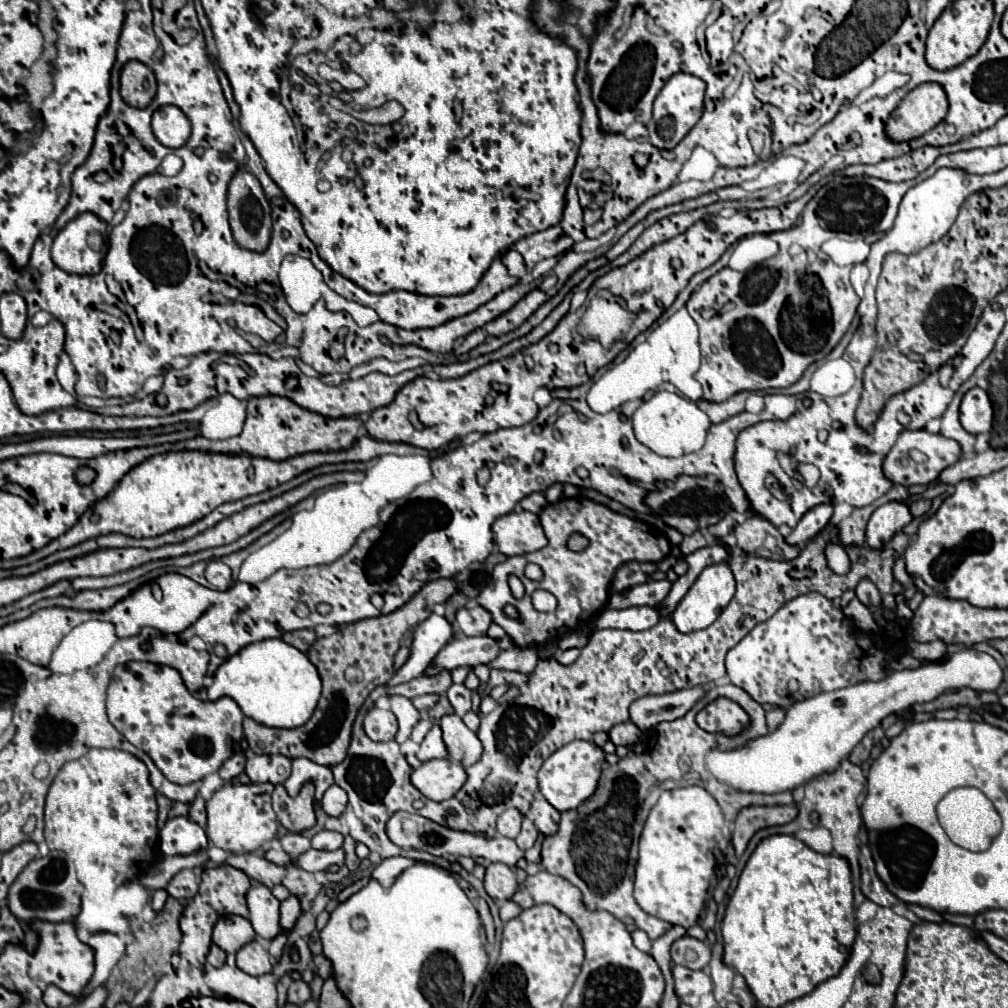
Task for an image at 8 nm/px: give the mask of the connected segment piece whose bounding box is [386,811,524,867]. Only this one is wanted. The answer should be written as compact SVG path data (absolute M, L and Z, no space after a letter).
M394 813L388 819L386 825L388 839L398 845L398 847L408 847L408 849L418 849L426 851L434 857L448 857L448 855L464 855L464 857L484 857L488 863L504 863L508 867L514 867L518 859L524 857L524 851L518 849L514 839L508 839L504 835L494 835L494 837L484 837L484 833L464 833L464 831L454 831L444 825L438 825L418 813Z

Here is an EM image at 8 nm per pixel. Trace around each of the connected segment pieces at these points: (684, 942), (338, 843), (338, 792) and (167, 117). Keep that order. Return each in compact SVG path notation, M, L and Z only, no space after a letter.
M682 937L672 945L674 963L688 969L706 969L710 963L710 947L694 937Z
M320 831L312 837L312 847L314 849L322 849L322 851L334 851L342 847L344 837L336 831Z
M330 785L322 797L322 809L332 817L340 815L346 809L346 803L348 803L348 797L344 789L340 789L338 785Z
M162 105L152 115L152 131L162 145L178 149L190 137L190 121L176 105Z

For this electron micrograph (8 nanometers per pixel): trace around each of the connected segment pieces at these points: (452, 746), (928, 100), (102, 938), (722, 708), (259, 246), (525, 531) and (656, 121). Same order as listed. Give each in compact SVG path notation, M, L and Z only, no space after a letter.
M446 715L440 721L442 739L448 749L450 759L462 767L470 767L482 755L482 743L474 731L470 731L458 715Z
M924 83L912 89L892 111L886 131L894 141L910 141L934 129L946 113L948 97L942 85Z
M100 933L100 935L90 935L90 939L86 941L86 945L92 947L94 951L94 975L90 977L88 985L84 987L80 997L90 995L98 985L102 985L112 967L118 963L118 959L124 955L124 943L118 935L112 933Z
M716 699L708 707L704 707L698 717L698 725L710 733L724 733L724 735L736 735L748 725L748 715L740 705L728 699Z
M240 169L228 185L228 213L230 213L230 227L232 227L234 241L242 249L248 249L254 253L264 253L268 249L270 231L272 231L270 203L264 195L260 183L256 181L256 177L246 169Z
M512 511L498 517L492 525L492 533L500 553L504 555L526 555L542 549L548 543L538 515L530 511Z
M676 73L674 77L670 77L664 85L664 89L660 91L660 95L654 101L654 115L650 119L650 123L646 125L650 131L650 143L658 149L674 149L686 135L688 131L698 123L700 115L702 115L702 101L704 101L704 81L688 75L688 73Z

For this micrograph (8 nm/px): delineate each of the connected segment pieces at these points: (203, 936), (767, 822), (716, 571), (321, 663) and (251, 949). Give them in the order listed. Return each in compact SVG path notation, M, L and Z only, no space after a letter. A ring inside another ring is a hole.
M220 865L220 867L206 867L200 877L200 889L196 897L188 901L184 907L184 913L180 917L180 931L182 931L182 943L180 953L196 967L204 967L206 953L212 943L212 929L216 921L224 915L242 915L248 917L246 907L246 891L250 887L250 879L244 871L232 867L232 865Z
M774 805L774 807L746 807L738 813L732 831L732 845L740 857L750 841L750 837L762 827L774 827L790 823L798 815L796 805Z
M716 563L706 567L700 577L696 579L696 583L688 589L688 593L684 595L684 599L678 603L678 607L672 613L672 623L676 625L676 629L680 629L680 633L692 633L692 631L700 631L708 625L712 625L718 615L722 613L722 609L730 603L730 599L734 597L734 577L732 571L726 563Z
M452 579L428 581L400 609L388 615L344 625L330 637L316 639L308 651L308 659L314 663L322 679L322 697L318 701L316 711L302 727L296 727L296 729L272 729L246 717L244 737L250 749L254 753L278 753L288 759L306 757L326 767L332 767L344 761L350 745L350 737L352 737L352 725L360 705L366 701L372 689L376 689L378 685L386 685L394 675L394 655L400 649L400 639L410 629L414 629L420 621L424 621L432 613L432 607L436 603L444 603L452 593L456 593L456 583ZM350 667L358 669L358 677L346 675Z
M254 939L236 953L236 965L248 975L266 975L272 971L270 955L262 941Z

